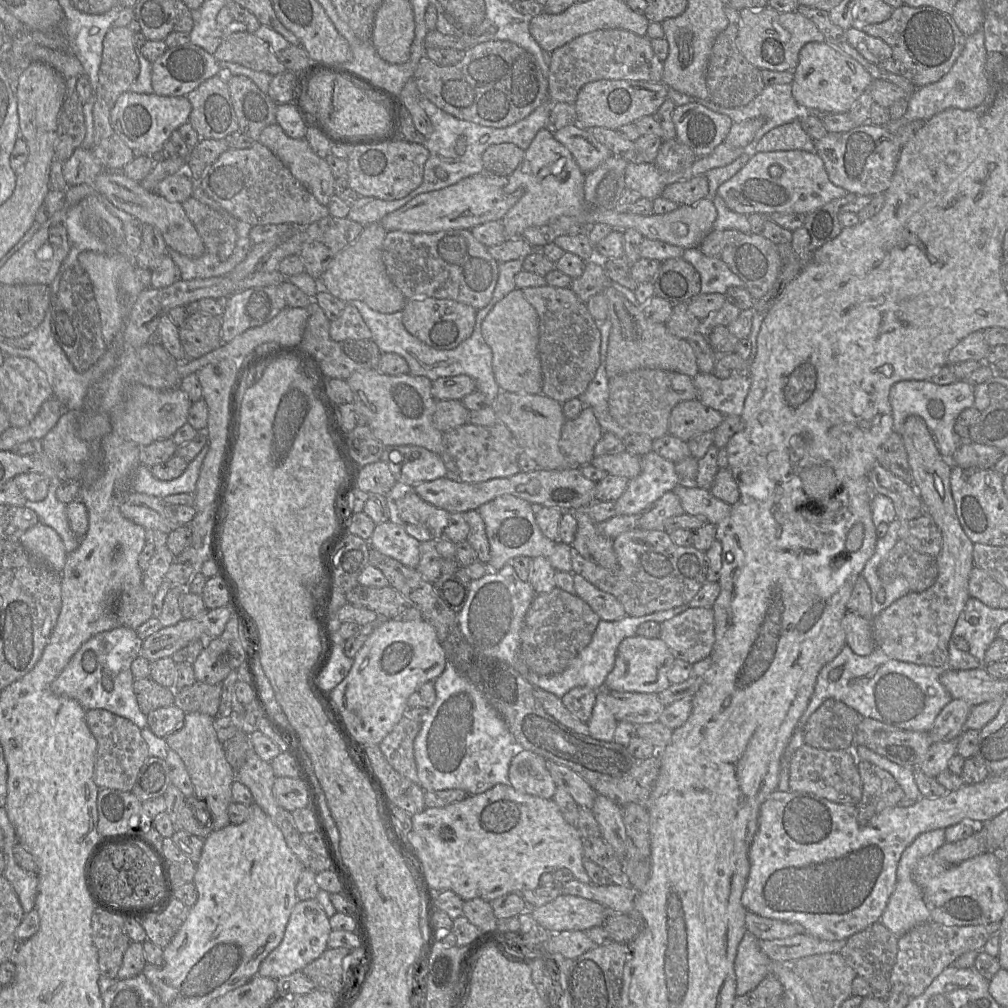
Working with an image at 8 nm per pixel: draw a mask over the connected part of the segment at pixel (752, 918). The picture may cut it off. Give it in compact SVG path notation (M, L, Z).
M750 911L745 915L747 931L753 933L758 940L775 940L805 934L804 928L795 923L787 923L765 918Z

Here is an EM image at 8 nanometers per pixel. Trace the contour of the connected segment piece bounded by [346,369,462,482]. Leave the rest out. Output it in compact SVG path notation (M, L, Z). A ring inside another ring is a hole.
M377 369L354 372L346 382L350 386L358 413L366 420L373 435L383 446L419 446L441 457L446 467L446 477L462 482L459 469L443 444L443 432L433 424L436 400L432 396L432 381L425 376L411 374L387 375Z

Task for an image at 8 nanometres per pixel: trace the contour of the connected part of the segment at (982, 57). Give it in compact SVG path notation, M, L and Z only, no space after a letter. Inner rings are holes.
M981 28L974 34L967 36L966 44L961 55L946 75L935 83L916 88L907 98L908 107L905 114L898 120L890 120L882 126L889 132L895 134L909 122L915 120L927 121L934 115L948 108L969 110L982 105L990 91L992 91L994 87L997 87L997 83L992 83L985 72L987 55L984 31L983 28Z

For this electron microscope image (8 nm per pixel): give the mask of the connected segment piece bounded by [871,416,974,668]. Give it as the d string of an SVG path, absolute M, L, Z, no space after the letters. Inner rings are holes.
M909 416L903 426L902 439L912 472L913 487L942 535L942 549L935 558L938 575L935 583L923 592L909 592L871 619L876 648L888 657L917 665L946 668L948 643L957 619L969 595L969 577L973 563L973 543L963 531L956 514L950 487L952 464L939 452L925 421Z

